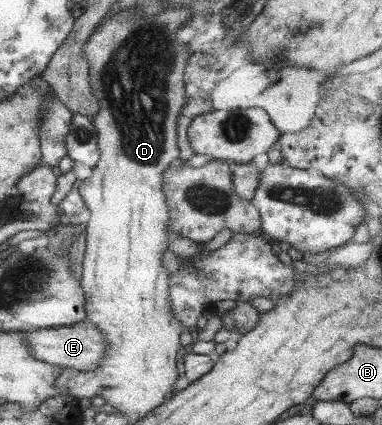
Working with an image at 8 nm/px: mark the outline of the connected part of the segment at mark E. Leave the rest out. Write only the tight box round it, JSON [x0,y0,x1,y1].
[23,322,107,371]

